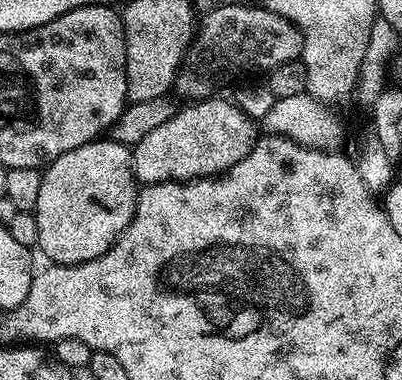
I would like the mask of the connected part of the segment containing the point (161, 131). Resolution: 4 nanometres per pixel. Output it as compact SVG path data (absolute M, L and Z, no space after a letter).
M213 95L207 99L197 100L195 103L188 103L188 105L177 110L177 113L172 118L168 119L160 127L150 132L141 142L131 146L132 150L132 171L136 174L137 182L141 186L157 185L163 181L194 181L197 177L215 177L218 173L225 173L230 167L234 167L234 163L238 163L238 159L246 159L248 152L255 147L258 140L258 132L256 133L257 122L253 118L246 116L241 109L231 100L223 101L220 95Z

